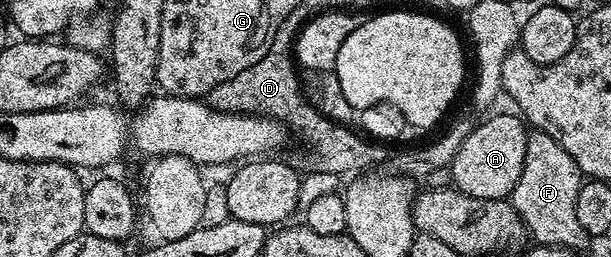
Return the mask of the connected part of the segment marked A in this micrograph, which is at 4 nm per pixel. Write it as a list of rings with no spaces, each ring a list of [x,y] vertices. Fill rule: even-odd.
[[[515,112],[512,113],[496,113],[489,121],[477,124],[472,134],[462,143],[462,147],[458,147],[451,163],[455,188],[461,189],[466,195],[474,195],[474,199],[503,201],[511,198],[514,187],[522,175],[522,167],[526,163],[526,143],[529,134],[525,122]]]

